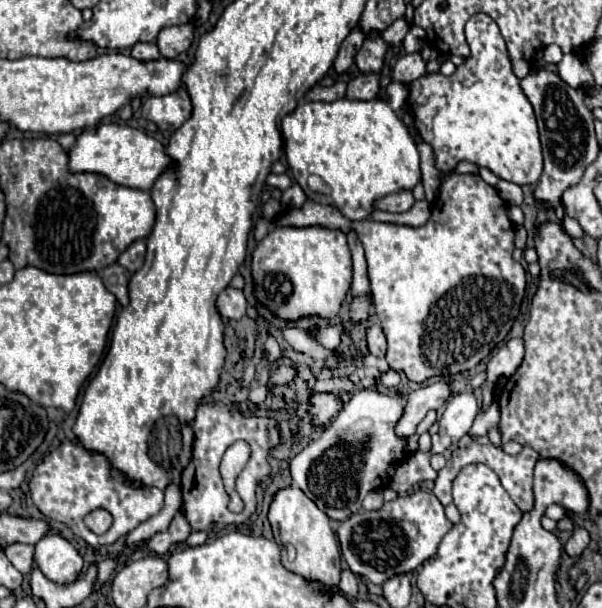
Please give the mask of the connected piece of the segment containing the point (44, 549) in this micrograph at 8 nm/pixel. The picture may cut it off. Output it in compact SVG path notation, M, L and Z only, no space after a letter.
M57 533L45 535L35 545L35 563L49 581L59 585L77 581L83 571L83 559L77 549Z

